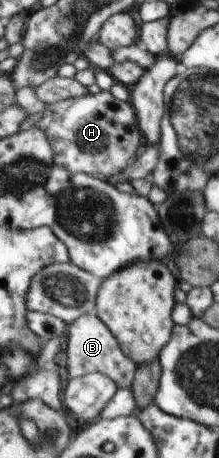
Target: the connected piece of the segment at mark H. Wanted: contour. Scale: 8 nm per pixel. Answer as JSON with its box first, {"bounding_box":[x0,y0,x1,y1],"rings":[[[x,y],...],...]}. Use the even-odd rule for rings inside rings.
{"bounding_box":[34,91,144,178],"rings":[[[109,91],[89,93],[82,97],[49,103],[45,105],[41,118],[34,126],[45,133],[53,153],[53,162],[70,173],[87,172],[87,174],[103,174],[103,178],[107,176],[120,178],[120,172],[133,162],[144,146],[134,107],[128,102],[115,98]]]}

